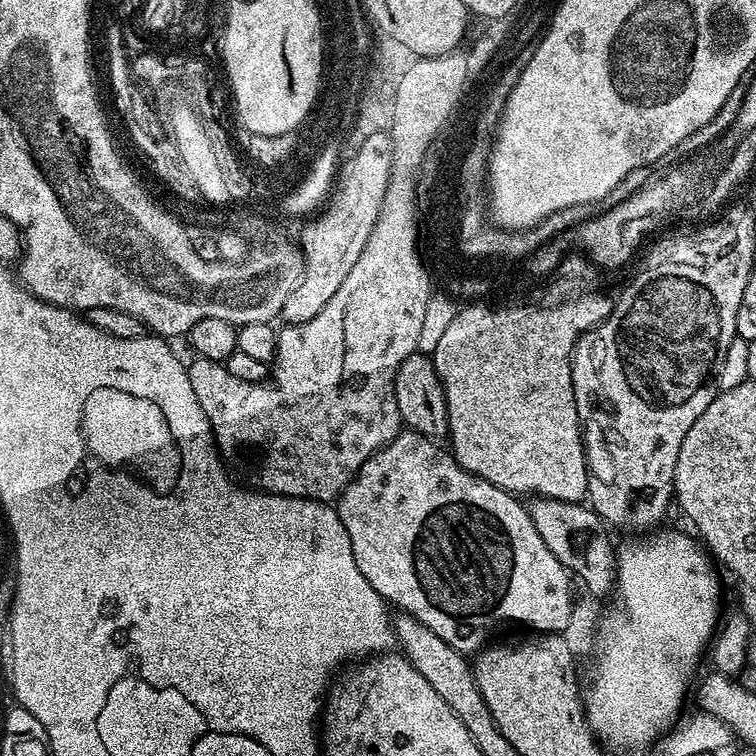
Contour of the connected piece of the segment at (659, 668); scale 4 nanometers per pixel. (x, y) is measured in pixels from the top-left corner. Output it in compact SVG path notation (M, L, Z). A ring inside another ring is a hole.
M663 528L615 549L616 604L600 620L596 669L583 693L584 715L596 740L616 748L657 743L680 719L688 683L722 620L720 580L708 548L695 535Z

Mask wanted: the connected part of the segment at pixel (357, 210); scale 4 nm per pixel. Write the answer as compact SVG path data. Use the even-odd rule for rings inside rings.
M387 131L372 132L372 140L356 152L356 160L344 168L344 176L335 175L334 187L331 189L329 210L326 214L309 219L304 231L299 233L298 242L306 253L304 258L304 276L294 286L294 291L286 298L279 319L285 325L310 322L322 306L334 298L338 286L342 286L346 274L358 262L358 254L370 238L370 230L380 213L382 198L392 173L392 138Z

